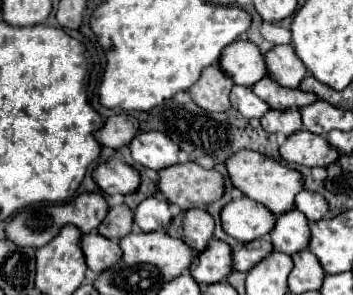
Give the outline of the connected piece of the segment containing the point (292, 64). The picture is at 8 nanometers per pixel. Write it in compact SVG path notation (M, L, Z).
M276 45L266 53L268 75L282 87L298 87L306 77L306 67L292 45Z

